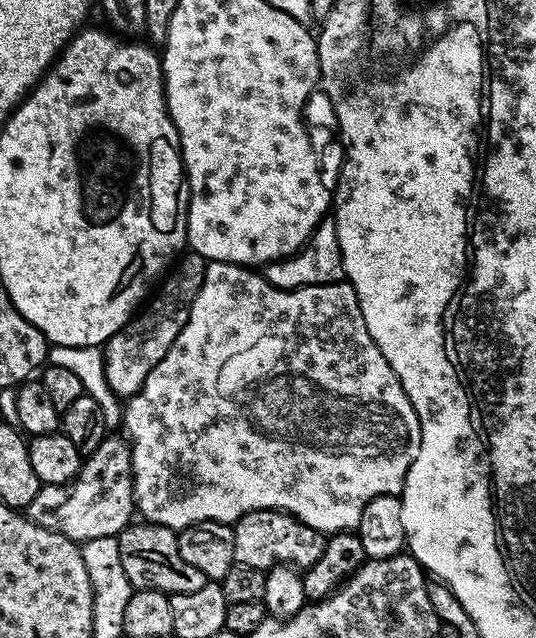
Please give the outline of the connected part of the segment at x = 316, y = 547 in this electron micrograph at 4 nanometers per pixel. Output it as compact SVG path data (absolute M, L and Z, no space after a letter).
M254 510L238 518L233 525L236 563L264 572L284 564L305 571L317 562L327 543L327 538L318 530L309 528L284 510Z

